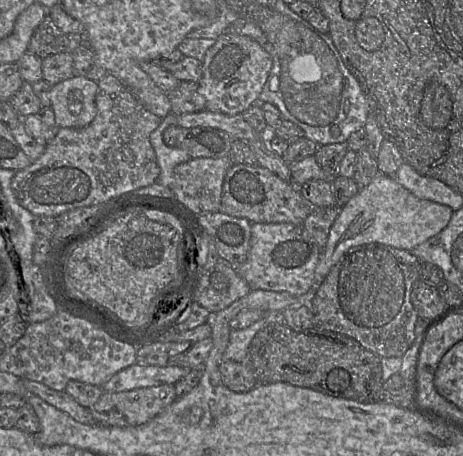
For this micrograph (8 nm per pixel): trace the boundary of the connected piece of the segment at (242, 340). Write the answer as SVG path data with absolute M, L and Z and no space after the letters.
M266 313L262 319L256 321L245 329L231 329L229 343L223 354L223 361L244 362L248 354L248 348L258 331L266 326L270 320L279 319L280 313Z

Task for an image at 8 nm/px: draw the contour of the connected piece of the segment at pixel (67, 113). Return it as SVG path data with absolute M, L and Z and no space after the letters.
M74 76L51 87L52 110L60 128L85 128L92 123L96 111L98 82Z

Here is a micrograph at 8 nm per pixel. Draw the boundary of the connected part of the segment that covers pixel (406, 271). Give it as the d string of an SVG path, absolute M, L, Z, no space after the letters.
M366 243L350 248L339 261L331 268L330 272L320 285L315 293L310 307L314 316L314 326L343 334L345 336L355 339L367 350L373 352L380 358L382 357L402 357L412 345L415 340L415 325L418 319L418 313L411 302L411 291L414 283L421 278L422 262L410 251L404 249L397 249L382 243Z

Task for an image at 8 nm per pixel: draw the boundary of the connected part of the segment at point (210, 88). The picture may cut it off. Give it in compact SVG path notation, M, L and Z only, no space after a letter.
M226 34L216 39L205 54L203 74L198 82L198 92L206 100L206 110L226 115L242 115L251 105L258 103L272 63L271 55L248 36Z

